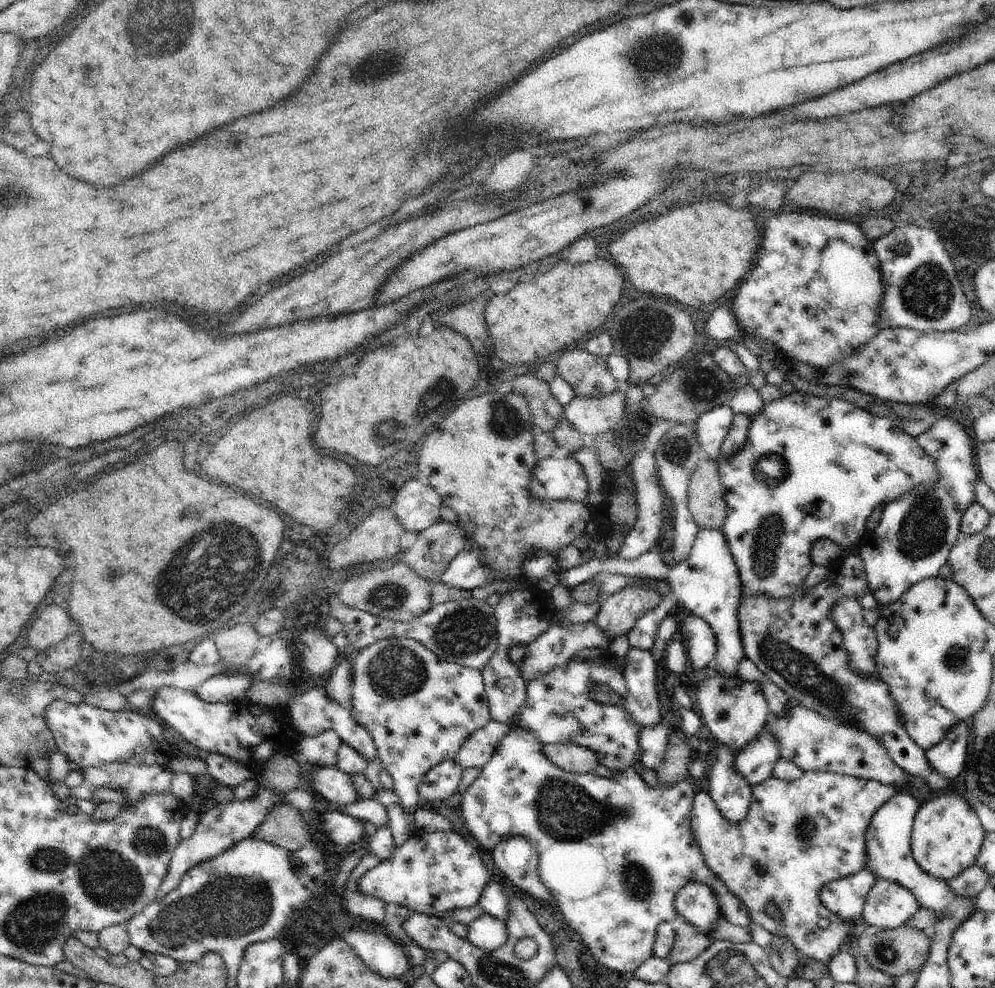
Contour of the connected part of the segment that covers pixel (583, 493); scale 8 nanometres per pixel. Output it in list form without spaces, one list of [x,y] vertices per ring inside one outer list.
[[[567,454],[537,460],[533,468],[533,480],[535,482],[531,484],[533,488],[529,488],[529,494],[537,502],[587,500],[587,476],[583,466],[579,466],[579,462]]]

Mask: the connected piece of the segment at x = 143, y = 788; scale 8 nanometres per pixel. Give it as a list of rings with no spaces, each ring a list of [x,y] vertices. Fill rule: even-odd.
[[[137,762],[131,764],[105,764],[101,768],[85,768],[85,784],[95,790],[95,788],[115,788],[115,790],[125,790],[129,794],[131,804],[139,802],[147,792],[151,794],[171,794],[171,776],[163,766],[139,766]]]

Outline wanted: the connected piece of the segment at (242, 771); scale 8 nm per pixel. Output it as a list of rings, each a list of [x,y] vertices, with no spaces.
[[[203,754],[203,762],[207,768],[207,774],[215,782],[219,782],[227,788],[235,788],[237,784],[241,784],[249,778],[257,778],[257,772],[231,762],[227,756],[221,756],[221,754]]]

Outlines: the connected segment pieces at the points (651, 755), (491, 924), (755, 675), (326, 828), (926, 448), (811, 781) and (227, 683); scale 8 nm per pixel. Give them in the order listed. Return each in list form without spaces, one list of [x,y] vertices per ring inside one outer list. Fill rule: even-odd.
[[[663,720],[661,726],[653,726],[653,728],[643,728],[639,732],[639,740],[637,746],[641,750],[641,758],[637,764],[641,764],[643,768],[653,768],[657,770],[663,762],[665,756],[665,748],[669,742],[669,724]]]
[[[481,914],[477,920],[473,920],[469,924],[465,940],[469,940],[471,944],[475,944],[481,950],[493,952],[493,950],[501,948],[507,942],[505,920],[493,918],[489,914]]]
[[[743,658],[739,662],[737,678],[745,680],[745,682],[759,682],[763,686],[763,694],[765,694],[765,700],[767,700],[767,710],[771,710],[771,714],[775,714],[777,718],[789,714],[791,704],[789,704],[787,694],[783,690],[779,690],[765,674],[761,674],[749,658]]]
[[[329,810],[327,814],[321,816],[321,826],[323,826],[323,832],[329,836],[331,842],[335,844],[357,844],[361,838],[369,840],[371,832],[367,830],[367,824],[353,818],[353,816],[347,816],[347,814],[341,814],[337,810]]]
[[[953,414],[937,418],[937,422],[927,432],[919,434],[915,442],[935,462],[939,480],[933,488],[913,488],[891,504],[885,504],[877,528],[859,540],[857,554],[863,558],[867,586],[881,608],[893,604],[917,582],[939,576],[939,568],[949,562],[949,554],[959,542],[961,516],[975,502],[979,474],[973,448]]]
[[[805,772],[801,778],[793,782],[783,782],[771,776],[769,780],[753,786],[749,810],[745,818],[737,824],[729,822],[719,812],[717,804],[711,800],[707,792],[697,792],[693,798],[689,826],[703,854],[705,866],[725,884],[727,892],[747,908],[749,920],[767,930],[769,934],[791,942],[801,954],[801,958],[817,960],[827,968],[831,958],[839,952],[839,946],[849,938],[849,932],[855,926],[855,922],[843,920],[837,914],[829,912],[821,904],[821,888],[829,882],[843,880],[867,868],[867,824],[873,818],[873,814],[893,798],[893,794],[903,792],[897,792],[893,786],[885,786],[875,780],[861,780],[831,772]],[[769,900],[777,904],[783,916],[783,924],[775,924],[765,914],[765,902]]]
[[[245,674],[213,676],[193,692],[209,704],[229,704],[229,702],[241,702],[247,696],[247,690],[251,684],[253,682]]]

